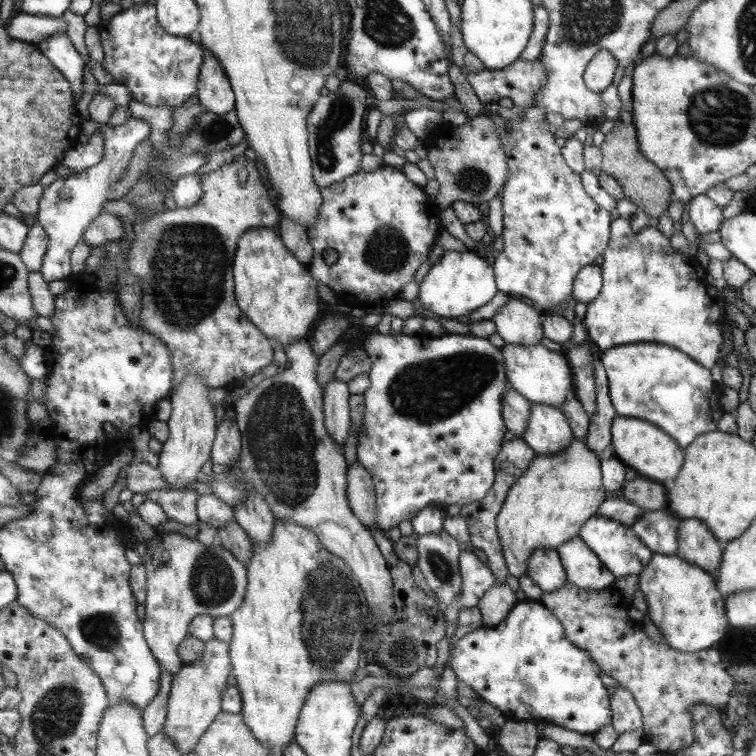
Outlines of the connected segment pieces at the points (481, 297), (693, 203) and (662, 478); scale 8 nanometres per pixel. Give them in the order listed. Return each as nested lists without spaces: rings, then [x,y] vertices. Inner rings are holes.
[[[467,250],[444,252],[435,261],[419,286],[417,300],[425,310],[441,318],[468,316],[471,312],[487,304],[495,290],[494,270],[487,266],[485,260]]]
[[[697,195],[691,198],[686,204],[686,211],[697,235],[715,232],[723,222],[721,208],[717,208],[707,196]]]
[[[616,417],[612,420],[609,454],[632,468],[637,476],[665,485],[678,476],[685,460],[685,451],[666,431],[646,420],[628,417]]]

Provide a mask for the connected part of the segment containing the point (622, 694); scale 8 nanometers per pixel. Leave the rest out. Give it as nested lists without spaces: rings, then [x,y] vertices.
[[[619,684],[612,689],[611,706],[614,710],[614,721],[611,724],[619,735],[642,727],[639,707],[635,704],[631,693]]]

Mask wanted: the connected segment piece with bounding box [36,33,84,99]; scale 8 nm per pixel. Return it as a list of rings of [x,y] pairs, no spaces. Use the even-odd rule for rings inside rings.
[[[65,33],[51,35],[37,43],[36,46],[65,76],[67,82],[70,83],[71,90],[74,90],[74,97],[79,99],[83,88],[84,61],[71,45],[67,35]]]

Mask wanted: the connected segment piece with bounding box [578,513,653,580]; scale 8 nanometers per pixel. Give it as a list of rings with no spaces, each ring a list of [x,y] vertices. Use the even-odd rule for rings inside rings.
[[[597,513],[583,524],[578,537],[586,543],[586,546],[605,564],[607,570],[611,571],[615,579],[638,575],[646,568],[646,564],[651,560],[653,552],[645,546],[645,543],[638,537],[630,527],[624,526],[620,522],[615,522],[611,518],[603,518]]]

